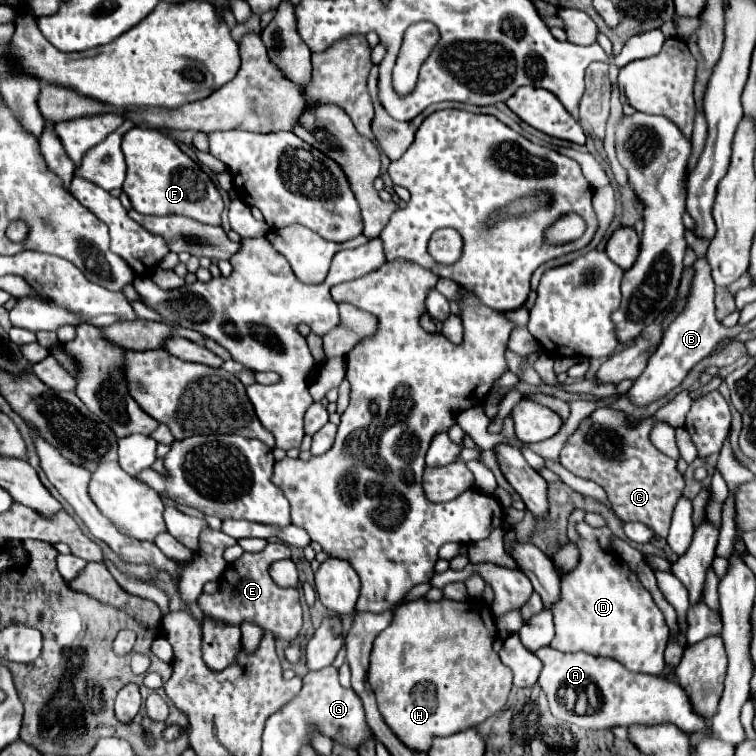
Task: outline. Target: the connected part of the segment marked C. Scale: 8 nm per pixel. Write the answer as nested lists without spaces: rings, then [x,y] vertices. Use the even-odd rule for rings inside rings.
[[[596,409],[568,439],[560,463],[574,475],[604,487],[614,513],[622,521],[640,521],[652,527],[658,537],[666,537],[674,505],[684,489],[684,477],[676,469],[676,461],[652,445],[650,427],[652,419],[628,427],[624,413]]]

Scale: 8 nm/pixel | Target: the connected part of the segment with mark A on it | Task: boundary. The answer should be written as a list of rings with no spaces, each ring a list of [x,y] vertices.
[[[542,647],[536,651],[536,655],[542,659],[544,669],[540,673],[540,687],[548,697],[550,711],[556,719],[574,723],[582,729],[612,729],[616,725],[630,727],[630,725],[658,725],[658,723],[674,723],[686,733],[708,733],[712,735],[712,729],[706,725],[706,719],[694,713],[690,699],[686,697],[684,689],[676,681],[668,681],[660,675],[644,675],[644,673],[632,673],[622,663],[590,653],[562,653],[552,647]]]

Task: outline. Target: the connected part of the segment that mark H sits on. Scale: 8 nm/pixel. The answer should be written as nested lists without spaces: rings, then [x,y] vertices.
[[[420,597],[414,601],[404,601],[394,609],[392,623],[374,641],[368,683],[376,693],[386,725],[394,731],[394,735],[398,735],[398,739],[402,739],[406,747],[418,753],[428,753],[434,737],[478,727],[506,705],[512,689],[512,671],[502,665],[498,653],[494,653],[494,637],[494,615],[484,599],[428,601]]]

